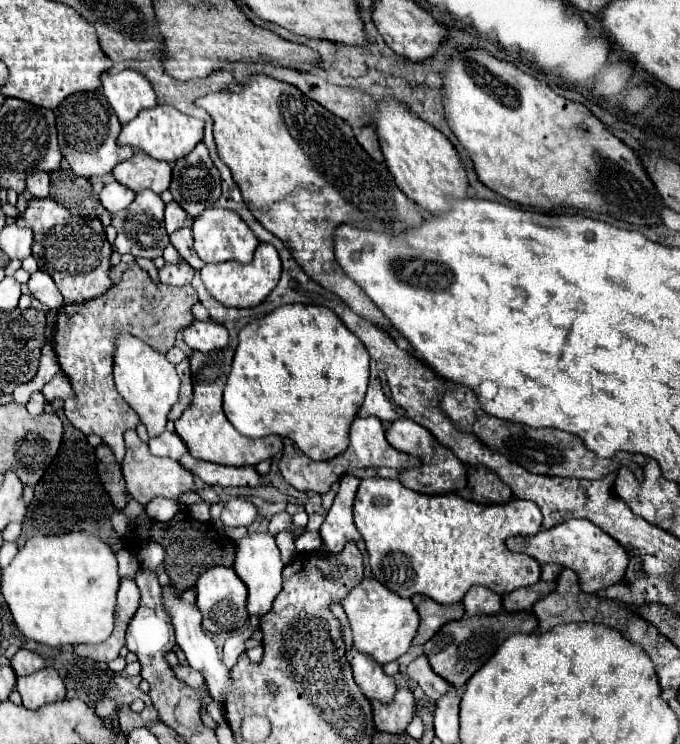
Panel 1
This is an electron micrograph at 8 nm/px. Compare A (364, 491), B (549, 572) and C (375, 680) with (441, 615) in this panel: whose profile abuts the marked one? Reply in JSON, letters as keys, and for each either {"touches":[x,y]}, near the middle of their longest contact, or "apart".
{"A":{"touches":[434,599]},"B":"apart","C":"apart"}

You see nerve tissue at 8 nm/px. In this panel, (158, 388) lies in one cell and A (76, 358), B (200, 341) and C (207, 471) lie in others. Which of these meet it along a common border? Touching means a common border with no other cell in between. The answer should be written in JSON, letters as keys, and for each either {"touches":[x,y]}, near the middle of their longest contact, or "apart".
{"A":{"touches":[112,368]},"B":"apart","C":"apart"}

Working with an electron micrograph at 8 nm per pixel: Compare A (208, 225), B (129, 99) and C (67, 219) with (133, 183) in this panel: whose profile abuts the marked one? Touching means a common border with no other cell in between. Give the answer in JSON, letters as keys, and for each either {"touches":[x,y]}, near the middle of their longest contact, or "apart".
{"A":"apart","B":"apart","C":"apart"}

